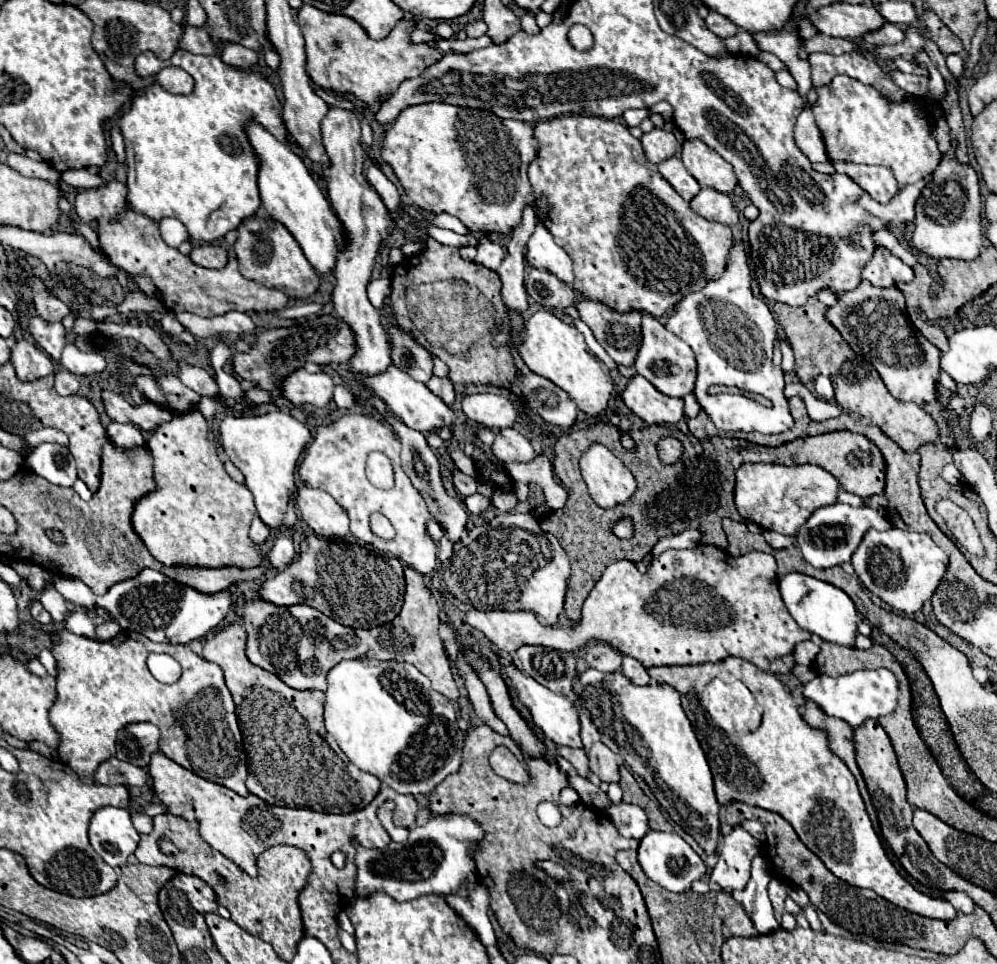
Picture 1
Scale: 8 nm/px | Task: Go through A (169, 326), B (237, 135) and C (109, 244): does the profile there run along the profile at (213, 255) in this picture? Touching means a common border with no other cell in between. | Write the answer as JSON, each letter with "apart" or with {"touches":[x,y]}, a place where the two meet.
{"A":"apart","B":{"touches":[208,242]},"C":{"touches":[208,267]}}

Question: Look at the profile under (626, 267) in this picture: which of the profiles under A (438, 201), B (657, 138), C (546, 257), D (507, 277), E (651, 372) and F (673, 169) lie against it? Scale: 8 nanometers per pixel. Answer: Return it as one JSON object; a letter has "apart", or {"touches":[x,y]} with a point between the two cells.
{"A":{"touches":[530,162]},"B":{"touches":[646,154]},"C":{"touches":[560,247]},"D":{"touches":[535,212]},"E":{"touches":[652,315]},"F":{"touches":[670,185]}}

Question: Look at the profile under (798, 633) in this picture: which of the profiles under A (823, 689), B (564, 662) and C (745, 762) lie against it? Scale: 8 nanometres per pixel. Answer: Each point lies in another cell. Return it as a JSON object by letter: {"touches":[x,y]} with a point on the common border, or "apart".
{"A":"apart","B":{"touches":[542,645]},"C":{"touches":[712,662]}}

